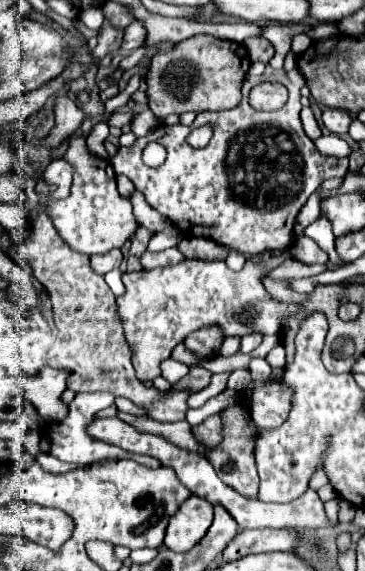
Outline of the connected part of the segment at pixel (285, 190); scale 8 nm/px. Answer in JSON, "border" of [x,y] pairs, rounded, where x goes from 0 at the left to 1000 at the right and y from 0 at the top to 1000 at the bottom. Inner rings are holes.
{"border":[[[816,123],[795,126],[751,126],[745,133],[674,133],[663,147],[663,179],[619,196],[553,196],[537,203],[526,221],[433,221],[405,238],[378,242],[356,259],[323,259],[323,270],[307,277],[307,291],[318,305],[351,308],[373,333],[395,340],[400,354],[455,378],[504,413],[559,413],[586,420],[592,427],[625,431],[652,441],[707,445],[718,438],[784,438],[800,431],[805,392],[822,364],[838,357],[844,343],[904,308],[942,308],[953,301],[953,277],[910,277],[877,273],[860,249],[838,242],[822,217],[822,154],[838,147]],[[718,144],[767,144],[789,154],[789,179],[778,189],[756,196],[707,196],[679,182],[679,161]],[[575,217],[586,224],[570,256],[526,259],[515,252],[515,238],[526,228]],[[405,249],[438,249],[460,273],[438,294],[416,294],[389,287],[389,259]]]}

